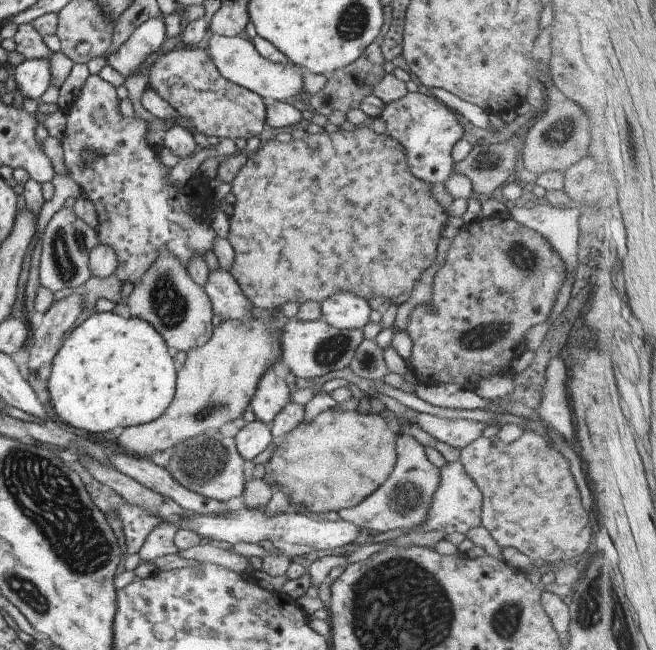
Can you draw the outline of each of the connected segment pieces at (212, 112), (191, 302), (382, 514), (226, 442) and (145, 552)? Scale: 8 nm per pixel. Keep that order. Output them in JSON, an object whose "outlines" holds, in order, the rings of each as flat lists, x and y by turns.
{"outlines":[[[183,46,179,50,172,49,169,52,149,54,144,61,136,68,135,74,146,74,147,83,150,90,155,92,161,100,165,101,173,110,175,110,175,121,163,120,164,128,176,124,189,133,199,132,205,137,214,136,218,139,236,138,247,140,260,134,263,128,266,114,266,100,261,99,257,94,233,84,218,74,217,68,213,65,207,50,197,49,195,46]],[[161,247,156,252,154,262,145,270,138,283,133,285,131,293,123,303,127,305,132,317,146,321,164,339,167,347,175,348,177,351,187,352,190,349,197,349,205,344,212,334,211,318,214,313,209,298,202,288,190,278,180,261,165,247]],[[397,436,395,453,396,460,387,480,355,507,345,508,341,513,343,520,359,529,371,528,379,533,395,529,408,532,424,520,438,486,438,468,428,462,424,448,408,436]],[[218,431,197,435,169,448,166,472,176,484,209,501,226,503,230,498,242,496,244,490,243,463,236,452,234,438,227,438]],[[164,518,164,522,145,538,141,549,137,552,141,563,149,563,154,558,161,558,161,556,176,552,173,538,179,529,170,522,171,520]]]}

